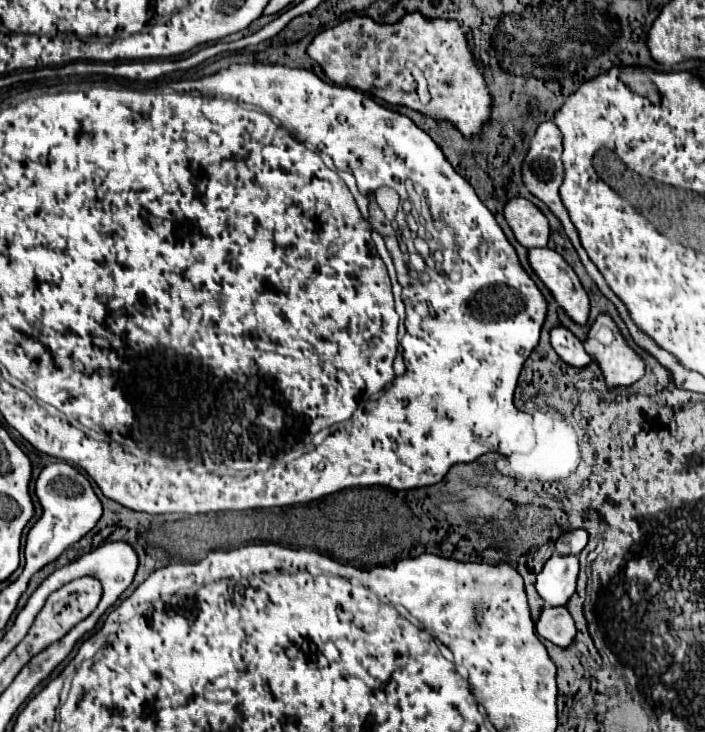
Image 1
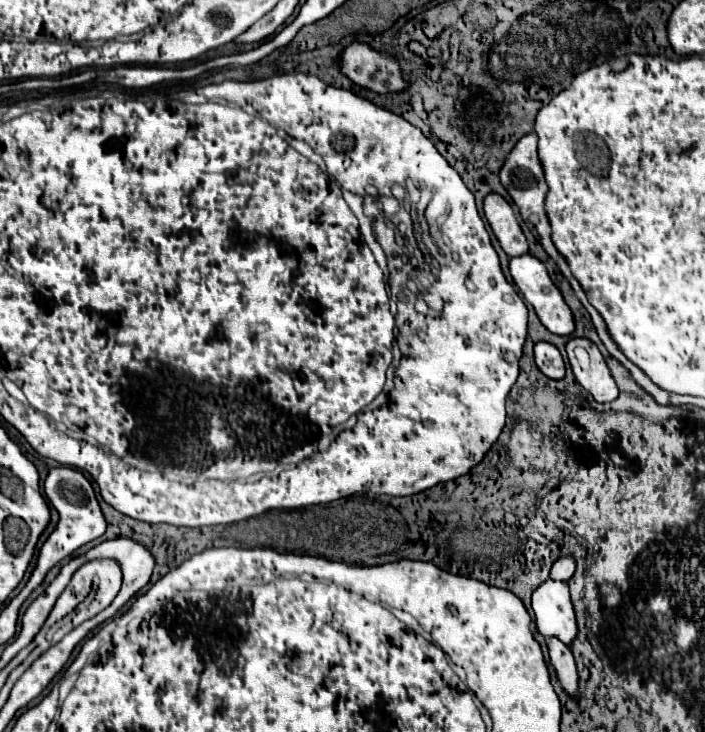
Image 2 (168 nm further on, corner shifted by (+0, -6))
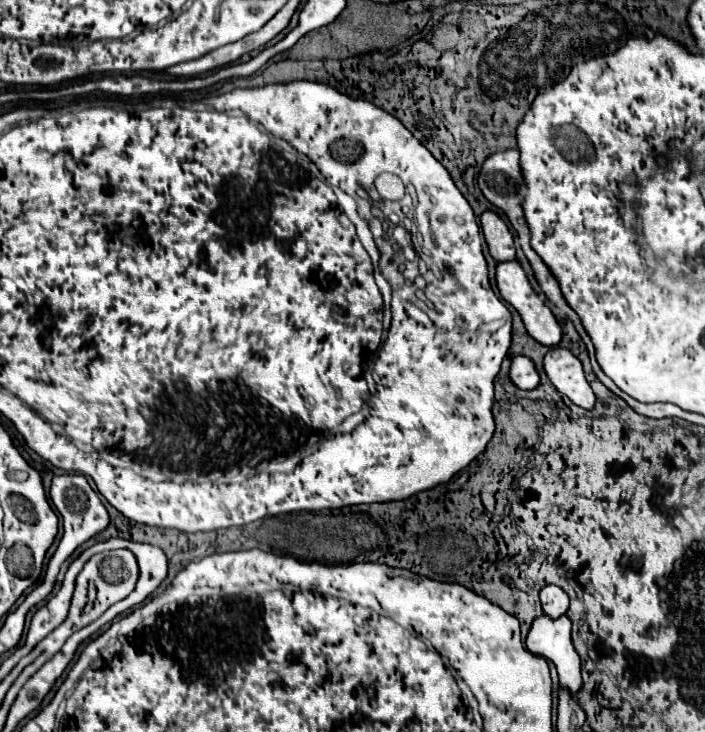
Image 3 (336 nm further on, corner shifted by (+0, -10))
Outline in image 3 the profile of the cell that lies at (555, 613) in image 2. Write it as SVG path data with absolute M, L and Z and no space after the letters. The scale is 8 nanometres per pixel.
M543 614L537 618L527 634L527 650L551 660L557 666L561 688L577 696L583 688L581 660L571 642L571 620L567 616L549 620Z

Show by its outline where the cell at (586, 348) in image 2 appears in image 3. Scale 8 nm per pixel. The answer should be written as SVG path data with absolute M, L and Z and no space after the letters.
M553 348L545 354L543 374L549 378L551 386L573 404L585 410L595 406L595 394L585 380L581 362L567 348Z

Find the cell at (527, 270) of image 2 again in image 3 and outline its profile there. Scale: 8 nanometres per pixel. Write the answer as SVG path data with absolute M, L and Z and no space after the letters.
M517 260L497 264L497 274L495 274L495 278L497 278L497 288L499 288L501 298L519 312L519 316L521 316L521 320L523 320L523 324L525 324L527 334L529 334L533 340L537 340L539 344L543 344L543 346L549 346L549 348L557 346L559 340L561 340L561 326L559 326L559 322L555 320L555 316L551 314L551 310L545 306L545 302L533 292L533 288L531 288L531 284L529 284L529 280L527 280L521 264L519 264Z

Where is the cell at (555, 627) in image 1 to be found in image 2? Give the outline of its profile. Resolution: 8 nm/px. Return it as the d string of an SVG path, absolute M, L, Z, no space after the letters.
M549 638L547 648L549 648L549 660L553 668L557 670L557 678L561 686L565 688L565 692L575 696L577 694L577 670L575 670L575 658L573 658L571 646L563 644L559 638L553 638L553 640Z

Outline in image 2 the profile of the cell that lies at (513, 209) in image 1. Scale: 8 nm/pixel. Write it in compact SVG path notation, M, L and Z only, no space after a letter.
M489 194L485 198L485 218L489 220L495 236L509 256L523 256L529 252L529 244L521 230L521 224L513 214L511 204L503 196Z

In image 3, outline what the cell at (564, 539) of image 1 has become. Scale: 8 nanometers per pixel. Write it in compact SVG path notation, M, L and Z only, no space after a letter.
M545 586L541 590L541 608L549 618L559 618L569 608L569 598L559 586Z

